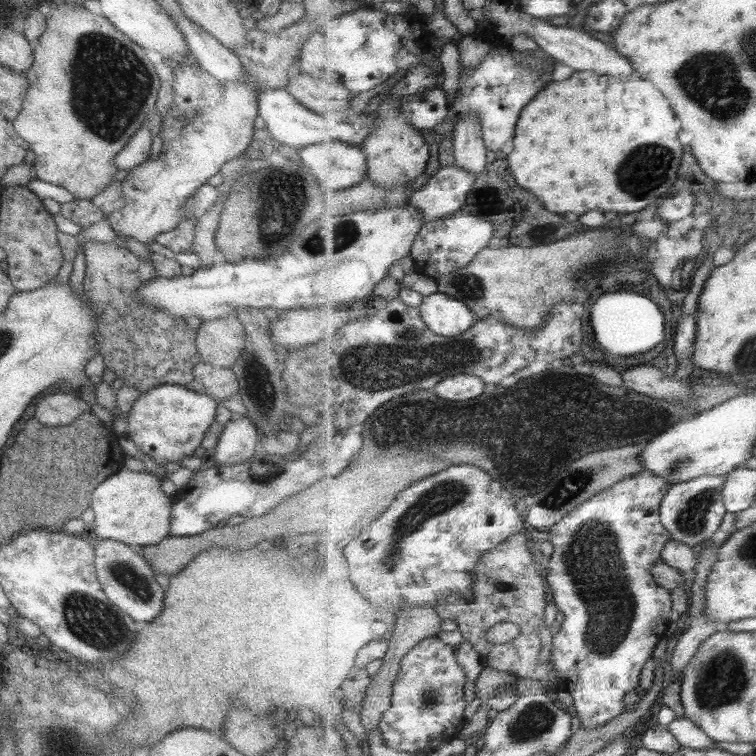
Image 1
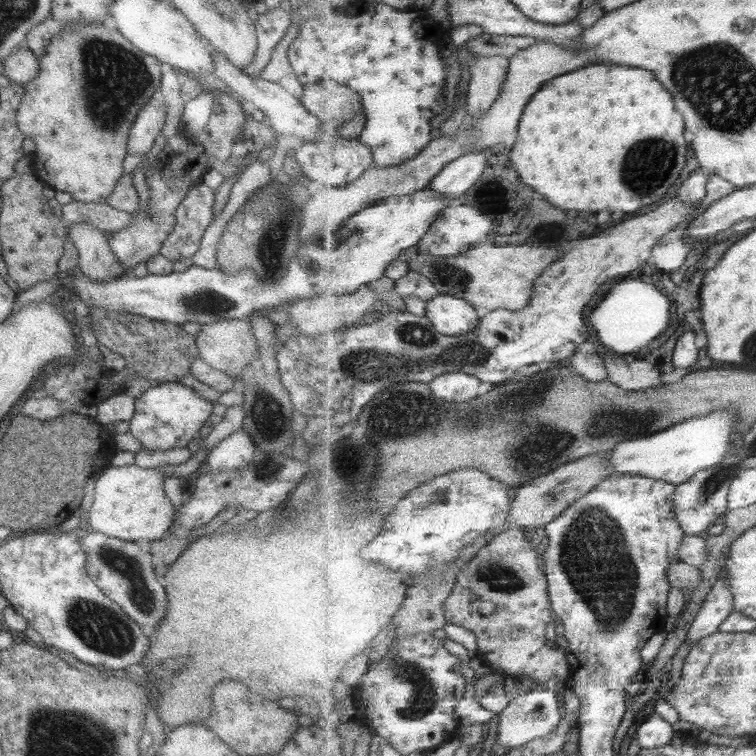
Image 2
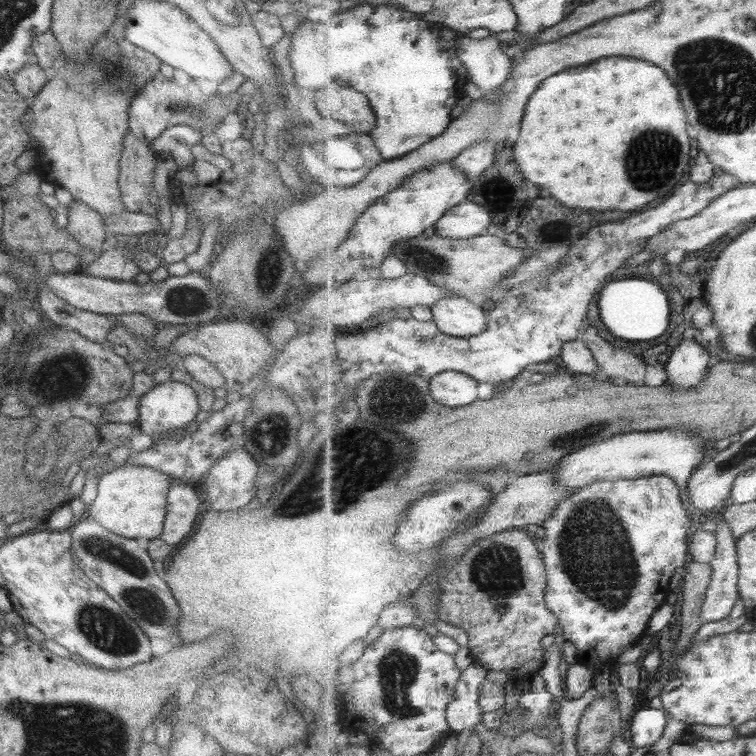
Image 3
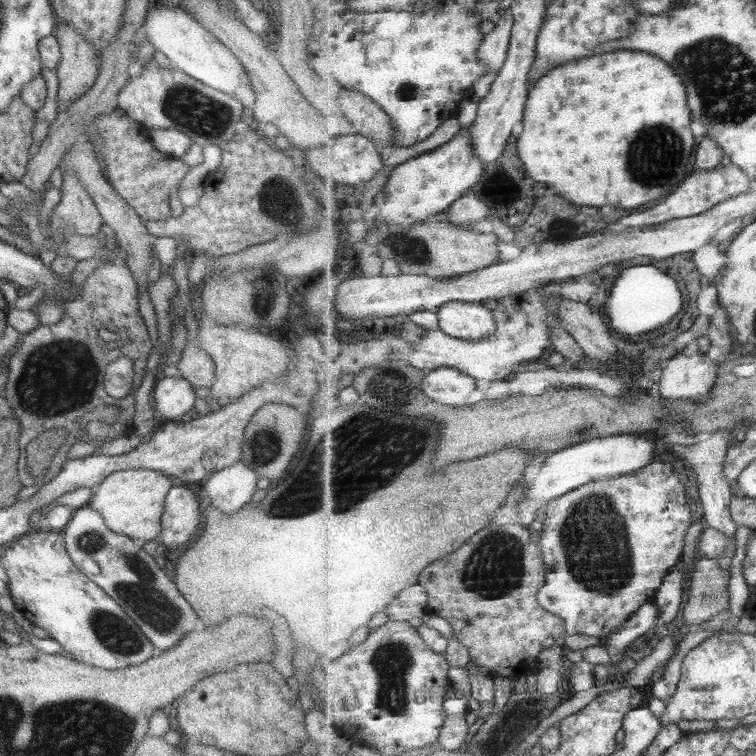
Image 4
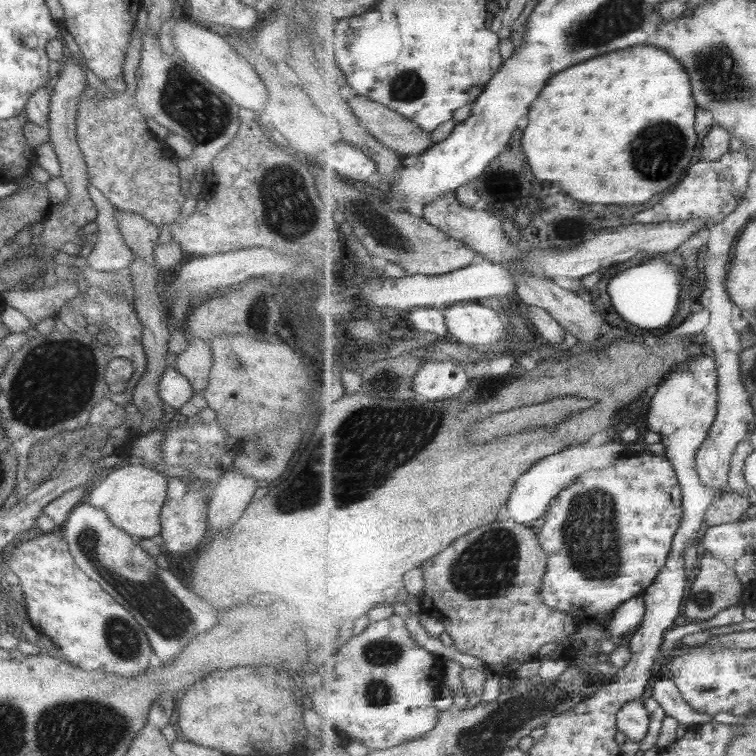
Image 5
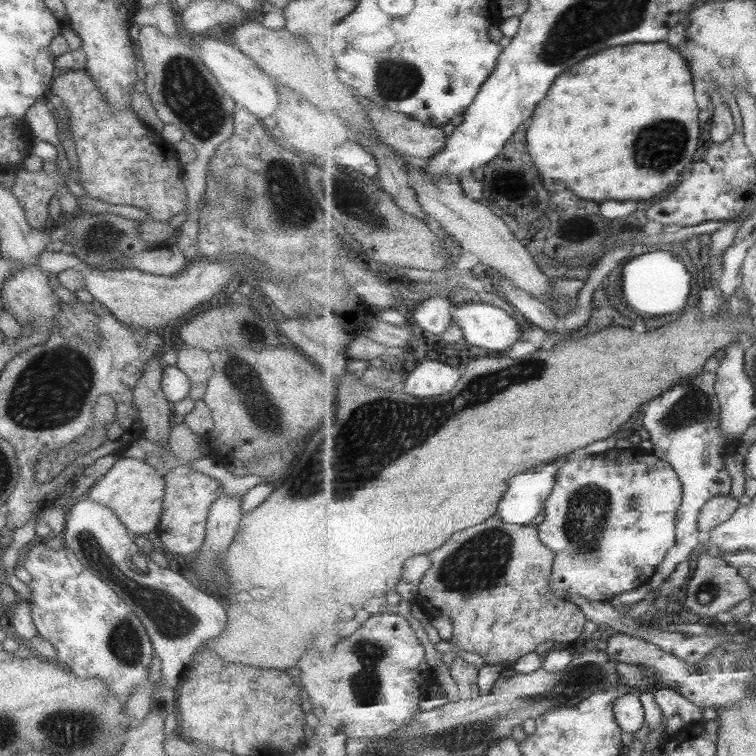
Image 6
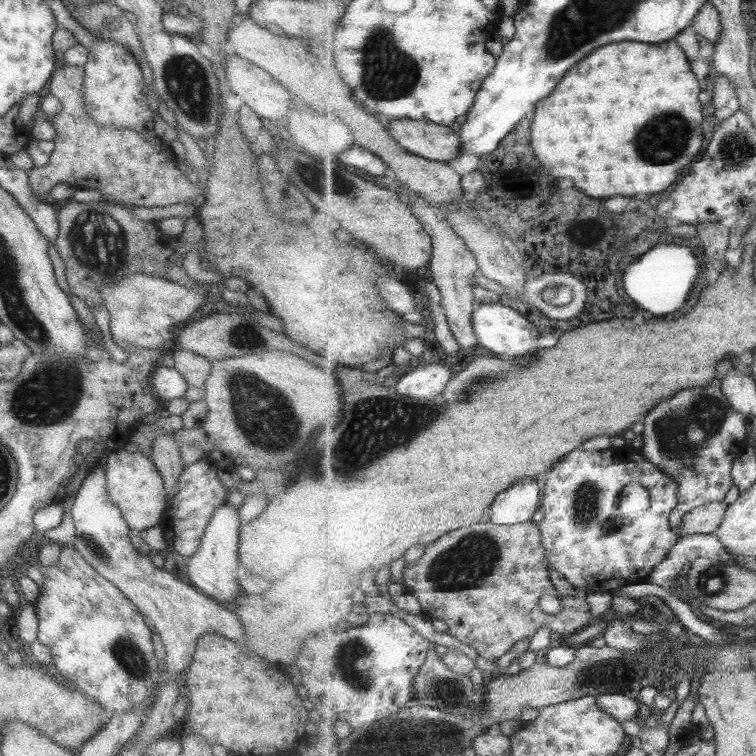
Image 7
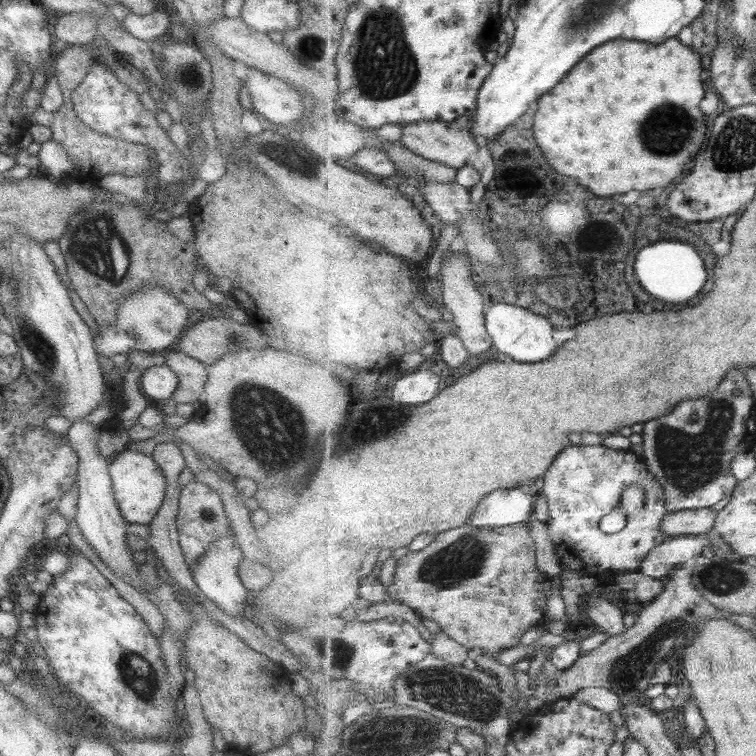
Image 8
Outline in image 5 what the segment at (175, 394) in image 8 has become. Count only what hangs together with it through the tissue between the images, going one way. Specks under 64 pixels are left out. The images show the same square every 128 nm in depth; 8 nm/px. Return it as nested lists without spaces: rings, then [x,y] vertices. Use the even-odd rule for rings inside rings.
[[[195,338],[176,355],[174,368],[188,380],[194,393],[201,393],[208,383],[212,360],[208,342]]]

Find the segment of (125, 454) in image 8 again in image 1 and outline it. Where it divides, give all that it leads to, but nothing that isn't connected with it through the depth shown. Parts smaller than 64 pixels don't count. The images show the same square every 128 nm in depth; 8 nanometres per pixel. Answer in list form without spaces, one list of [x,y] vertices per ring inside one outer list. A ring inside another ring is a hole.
[[[119,467],[117,472],[110,474],[92,490],[89,503],[94,512],[94,521],[87,534],[97,539],[123,542],[135,549],[157,544],[168,537],[172,498],[163,494],[161,479],[144,470],[136,472]]]

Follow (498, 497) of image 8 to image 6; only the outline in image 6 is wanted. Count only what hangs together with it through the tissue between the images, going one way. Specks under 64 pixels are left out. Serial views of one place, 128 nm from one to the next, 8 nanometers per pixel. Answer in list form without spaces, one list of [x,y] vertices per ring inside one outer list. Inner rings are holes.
[[[568,456],[514,476],[499,503],[501,518],[509,524],[531,524],[543,513],[544,504],[556,483],[556,474]]]

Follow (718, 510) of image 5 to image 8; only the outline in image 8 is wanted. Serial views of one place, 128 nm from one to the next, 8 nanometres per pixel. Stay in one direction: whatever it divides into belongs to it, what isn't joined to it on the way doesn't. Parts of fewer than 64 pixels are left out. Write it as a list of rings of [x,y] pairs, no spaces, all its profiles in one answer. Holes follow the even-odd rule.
[[[711,508],[668,512],[661,521],[661,528],[667,538],[705,534],[714,528],[716,516],[717,512]]]

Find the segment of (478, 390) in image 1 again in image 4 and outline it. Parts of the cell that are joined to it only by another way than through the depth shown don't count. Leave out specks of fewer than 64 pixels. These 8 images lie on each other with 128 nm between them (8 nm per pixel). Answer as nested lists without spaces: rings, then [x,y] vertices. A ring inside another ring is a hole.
[[[441,367],[426,373],[422,388],[435,402],[457,406],[473,396],[477,388],[476,381],[456,368]]]

